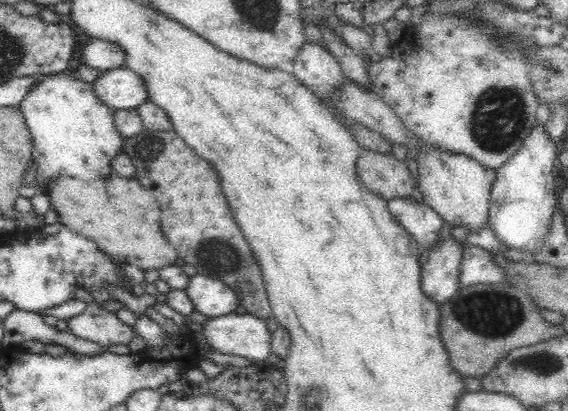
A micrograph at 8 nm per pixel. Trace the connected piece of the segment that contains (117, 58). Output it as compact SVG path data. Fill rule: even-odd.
M101 39L82 45L82 63L102 71L124 66L126 52L118 44Z

